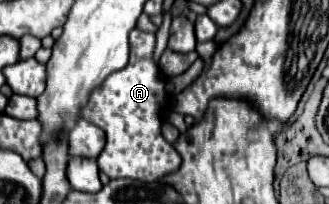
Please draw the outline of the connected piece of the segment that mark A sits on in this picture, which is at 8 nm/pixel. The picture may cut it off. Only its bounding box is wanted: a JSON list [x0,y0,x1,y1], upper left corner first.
[82,29,180,183]

